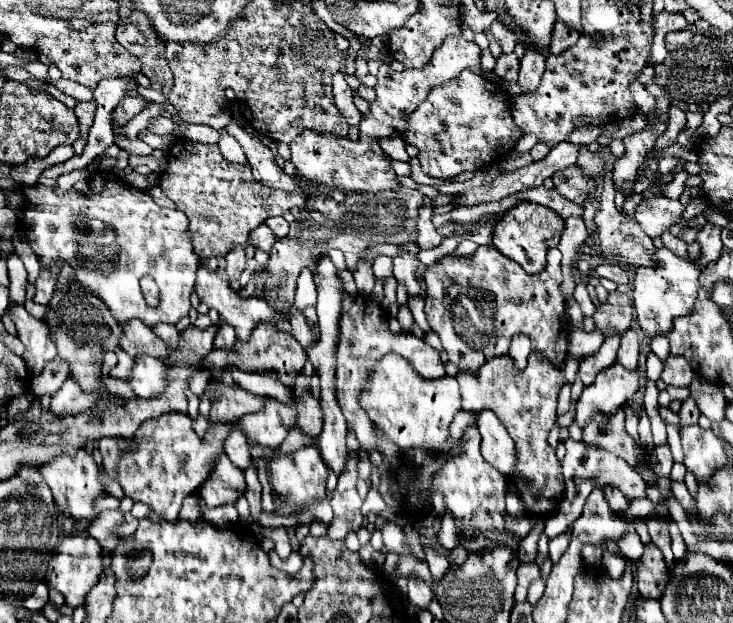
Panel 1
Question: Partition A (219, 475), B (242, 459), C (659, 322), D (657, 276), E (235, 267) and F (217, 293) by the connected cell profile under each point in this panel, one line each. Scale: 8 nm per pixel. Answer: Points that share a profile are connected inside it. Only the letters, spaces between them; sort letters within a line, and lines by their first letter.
A
B
C D
E
F

